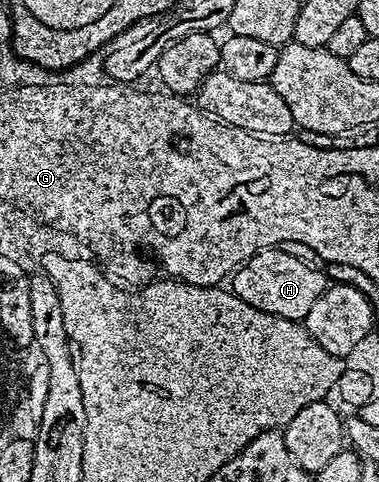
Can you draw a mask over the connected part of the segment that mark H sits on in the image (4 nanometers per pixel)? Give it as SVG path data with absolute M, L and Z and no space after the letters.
M281 246L259 250L251 259L245 261L231 277L231 290L247 306L255 306L255 310L263 310L272 316L287 318L298 322L319 302L325 293L327 281L317 268L312 268L305 260L296 256L296 251L286 250Z

